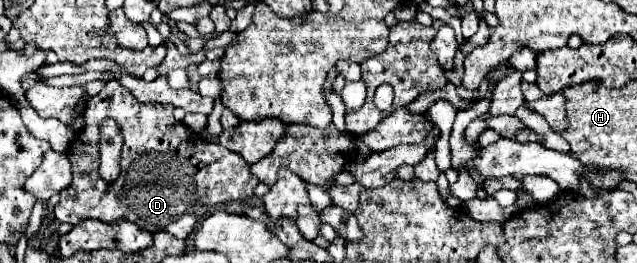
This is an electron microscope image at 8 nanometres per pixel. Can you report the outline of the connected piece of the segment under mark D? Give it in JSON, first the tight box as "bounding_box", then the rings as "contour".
{"bounding_box":[53,80,259,240],"contour":[[[115,80],[107,82],[105,88],[87,102],[87,106],[89,106],[89,104],[111,104],[111,118],[115,118],[115,120],[119,122],[121,130],[123,130],[125,144],[123,144],[123,152],[121,152],[121,158],[123,158],[123,160],[121,160],[121,174],[119,174],[119,178],[117,178],[115,182],[107,184],[107,182],[99,176],[99,168],[97,168],[97,166],[99,166],[99,144],[97,144],[97,142],[87,142],[87,144],[83,144],[81,140],[73,138],[73,142],[71,142],[69,148],[67,148],[67,156],[69,156],[69,162],[71,162],[71,168],[73,168],[73,180],[71,180],[71,184],[59,194],[59,202],[57,202],[57,206],[53,208],[53,214],[55,214],[55,218],[57,218],[59,222],[77,224],[77,222],[87,220],[87,218],[95,218],[95,220],[103,220],[103,222],[135,220],[135,224],[139,224],[141,228],[147,228],[149,232],[159,232],[159,230],[163,230],[163,232],[169,232],[169,234],[173,234],[173,236],[177,236],[177,238],[185,240],[185,238],[197,228],[197,224],[201,222],[201,218],[207,214],[207,210],[209,210],[211,206],[225,204],[225,202],[229,202],[229,200],[243,200],[243,198],[253,196],[253,190],[255,190],[255,186],[259,184],[259,180],[255,180],[255,176],[251,176],[249,164],[247,164],[239,154],[227,152],[227,148],[223,148],[223,146],[219,146],[219,144],[211,144],[211,142],[207,142],[207,140],[203,142],[201,134],[189,130],[185,124],[179,124],[179,122],[173,118],[173,110],[175,110],[175,108],[171,108],[171,104],[139,104],[139,102],[135,100],[135,96],[133,96],[131,92],[127,92],[127,88],[123,88],[123,86],[121,86],[119,82],[115,82]]]}

